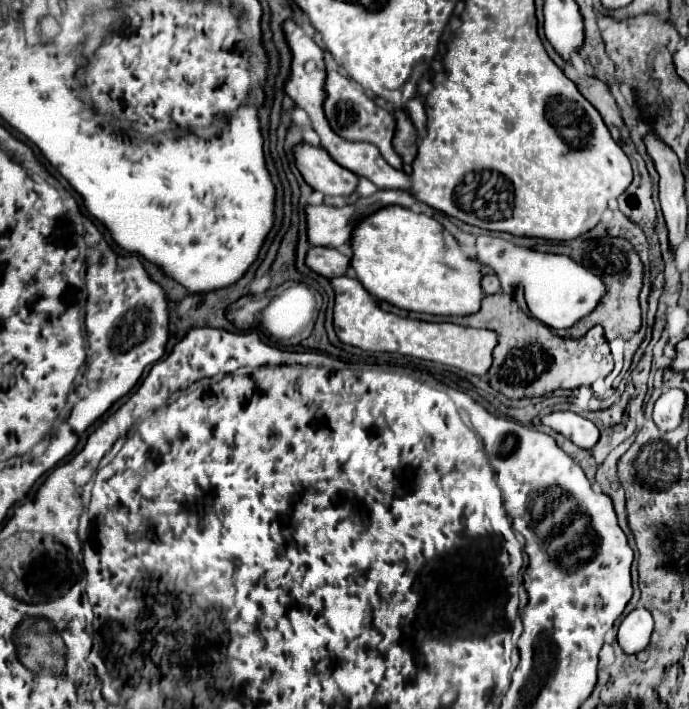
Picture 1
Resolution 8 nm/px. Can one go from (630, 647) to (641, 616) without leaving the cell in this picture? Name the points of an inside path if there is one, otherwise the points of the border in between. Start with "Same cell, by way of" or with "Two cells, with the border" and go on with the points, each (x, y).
Same cell, by way of (638, 631)

